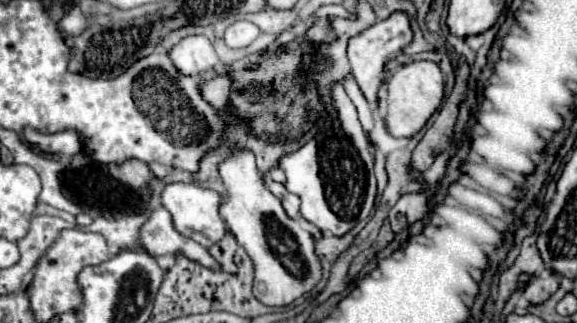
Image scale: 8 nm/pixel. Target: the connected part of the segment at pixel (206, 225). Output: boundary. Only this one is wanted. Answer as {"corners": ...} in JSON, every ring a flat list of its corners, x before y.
{"corners":[[184,182,166,184,160,194,160,202,170,212,174,228,186,238,202,244,204,248,212,246,214,242,218,242,218,238,222,238,222,234,226,234,226,224,218,214,218,198,220,196,214,190,200,188,198,184,184,184]]}

